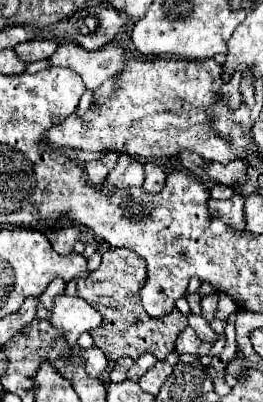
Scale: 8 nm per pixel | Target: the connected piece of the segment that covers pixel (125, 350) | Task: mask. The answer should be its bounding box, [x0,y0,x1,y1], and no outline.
[77,248,187,360]

